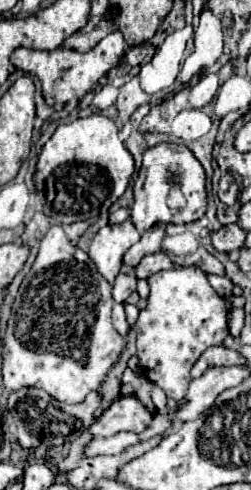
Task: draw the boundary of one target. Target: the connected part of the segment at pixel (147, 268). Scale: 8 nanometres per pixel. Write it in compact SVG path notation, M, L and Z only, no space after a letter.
M157 251L157 253L151 253L151 255L143 257L141 263L135 267L137 279L147 279L153 273L159 273L163 269L173 269L173 263L171 263L169 255L163 253L163 251Z

